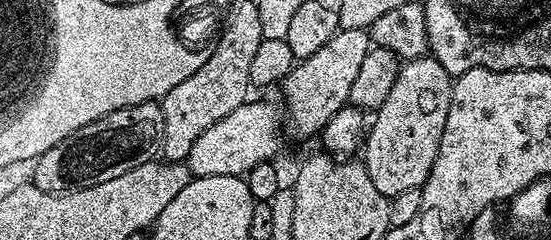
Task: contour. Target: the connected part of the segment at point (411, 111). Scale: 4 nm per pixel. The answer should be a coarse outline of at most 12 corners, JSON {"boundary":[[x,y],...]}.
{"boundary":[[402,62],[363,162],[387,197],[424,187],[453,79]]}

